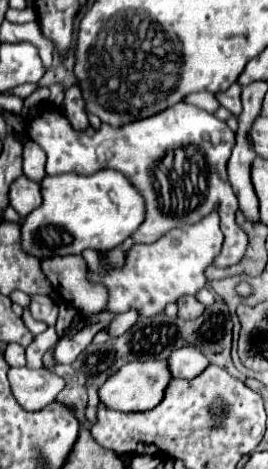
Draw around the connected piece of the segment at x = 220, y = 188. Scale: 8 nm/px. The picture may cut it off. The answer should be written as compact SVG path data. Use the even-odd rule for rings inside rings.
M180 101L178 105L172 105L170 109L164 109L154 117L128 123L120 129L114 129L104 123L100 129L88 127L86 131L74 131L62 111L50 109L32 119L26 131L28 137L46 151L48 175L82 175L110 167L122 171L144 195L146 219L130 239L126 239L122 245L108 253L108 261L112 261L114 265L124 263L126 249L130 249L130 245L152 243L174 227L180 227L184 223L196 223L198 219L208 215L216 203L220 213L220 227L226 239L222 253L216 257L214 265L232 267L244 257L248 237L234 219L238 211L238 199L226 175L226 163L230 159L236 139L224 121L216 119L204 109ZM166 155L170 155L172 161L164 163Z

